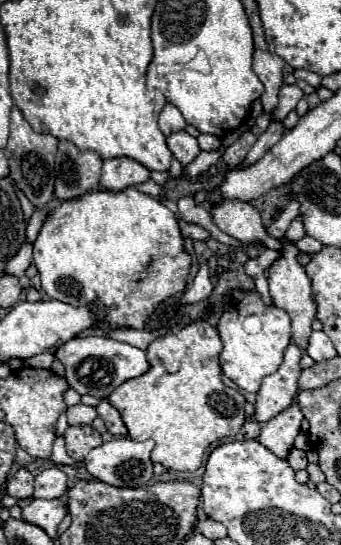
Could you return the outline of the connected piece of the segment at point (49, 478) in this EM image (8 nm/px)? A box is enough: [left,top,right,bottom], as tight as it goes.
[34,467,66,499]

